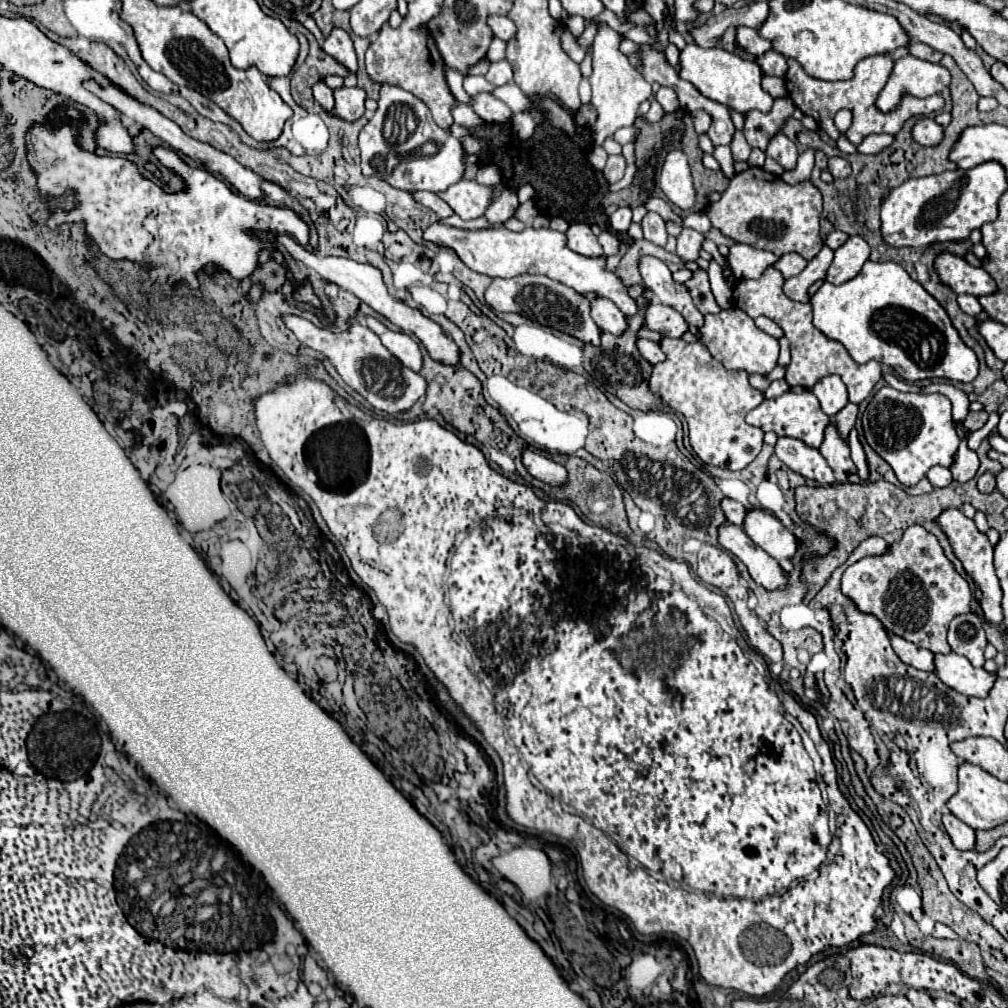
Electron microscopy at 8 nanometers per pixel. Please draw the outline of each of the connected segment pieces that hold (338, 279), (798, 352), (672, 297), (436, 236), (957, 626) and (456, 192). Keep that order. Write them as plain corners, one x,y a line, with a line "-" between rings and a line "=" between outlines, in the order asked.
286,234
276,236
276,242
278,242
280,246
284,246
294,260
302,262
308,270
320,274
326,282
334,282
334,284
338,284
342,290
356,294
362,302
366,302
368,306
372,306
378,314
382,314
384,318
388,318
392,324
396,324
396,326
402,328
404,332
416,334
416,336
420,338
420,342
424,344
424,348
428,350
428,354
430,354
434,360
438,360
438,362
442,362
442,364
452,364
452,366
458,364
460,352
458,352
458,346
454,344
454,340
448,338
448,336
444,334
444,330
442,330
436,322
432,322
430,318
426,318
418,308
410,308
410,306
404,304
402,300
390,296
390,294
388,294
388,288
386,288
386,284
384,284
384,280
382,280
382,272
380,272
376,266
372,266
372,264
362,264
362,262
356,262
356,260
344,258
344,256
318,256
318,254
306,250
302,244
298,244
292,236
286,236
=
768,266
758,280
738,280
734,284
732,300
734,300
734,306
744,310
750,318
768,316
784,330
786,338
790,340
790,352
792,352
792,362
786,368
786,382
792,388
804,386
810,390
820,378
830,376
830,374
838,374
848,388
850,402
860,404
862,400
866,400
882,376
882,366
874,360
870,360
866,364
854,362
852,356
848,354
848,350
844,350
844,346
840,342
830,340
826,334
820,334
820,330
814,328
812,306
790,300
784,294
782,286
784,286
784,276
780,274
780,270
776,270
774,266
=
654,256
640,258
640,272
644,274
644,284
654,292
654,298
658,298
660,304
672,306
696,328
704,324
704,316
694,306
688,288
672,280
672,272
662,260
=
436,222
424,232
424,240
452,248
460,256
460,260
474,272
480,272
492,278
512,278
518,274
544,274
552,280
558,280
574,288
576,292
582,292
582,294
592,292
612,300
626,316
634,316
638,312
638,304
628,294
628,286
622,282
622,278
616,272
606,268
606,256
588,258
568,250
566,234
556,232
552,228
536,230
528,226
522,232
512,232
502,226
502,228
472,232
472,230
458,230
442,222
=
974,612
960,614
950,622
948,644
952,646
952,652
966,656
972,666
984,666
984,648
988,642
982,620
=
462,180
448,190
438,194
448,206
462,218
462,220
474,220
484,216
484,210
490,206
494,198
494,188
482,186
476,180

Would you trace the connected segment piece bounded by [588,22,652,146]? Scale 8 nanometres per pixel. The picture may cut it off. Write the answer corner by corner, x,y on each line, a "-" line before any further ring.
600,24
600,32
594,38
594,60
592,60
592,74
590,74
590,86
592,86
592,104
598,112
598,120
594,122
594,144
600,146
604,138
612,136
614,130
622,126
632,126
638,118
638,106
652,96
650,84
644,80
644,76
628,62
628,58
618,50
620,46
620,34
616,30
610,30
608,24

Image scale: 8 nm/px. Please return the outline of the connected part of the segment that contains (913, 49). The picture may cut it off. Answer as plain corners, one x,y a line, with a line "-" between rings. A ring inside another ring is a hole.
914,42
910,44
910,54
916,56
916,58
922,58
922,60
930,60
930,62
940,62
944,54
940,54
938,50
932,50
928,44
922,44
922,42

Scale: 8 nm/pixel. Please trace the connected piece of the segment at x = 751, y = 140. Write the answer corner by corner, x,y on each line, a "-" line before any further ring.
786,96
786,98
776,98
768,114
758,112
758,110
748,112
746,114
746,124
744,124
746,142
752,148
766,150
770,138
776,136
784,128
786,120
792,116
794,108
796,108
794,102

